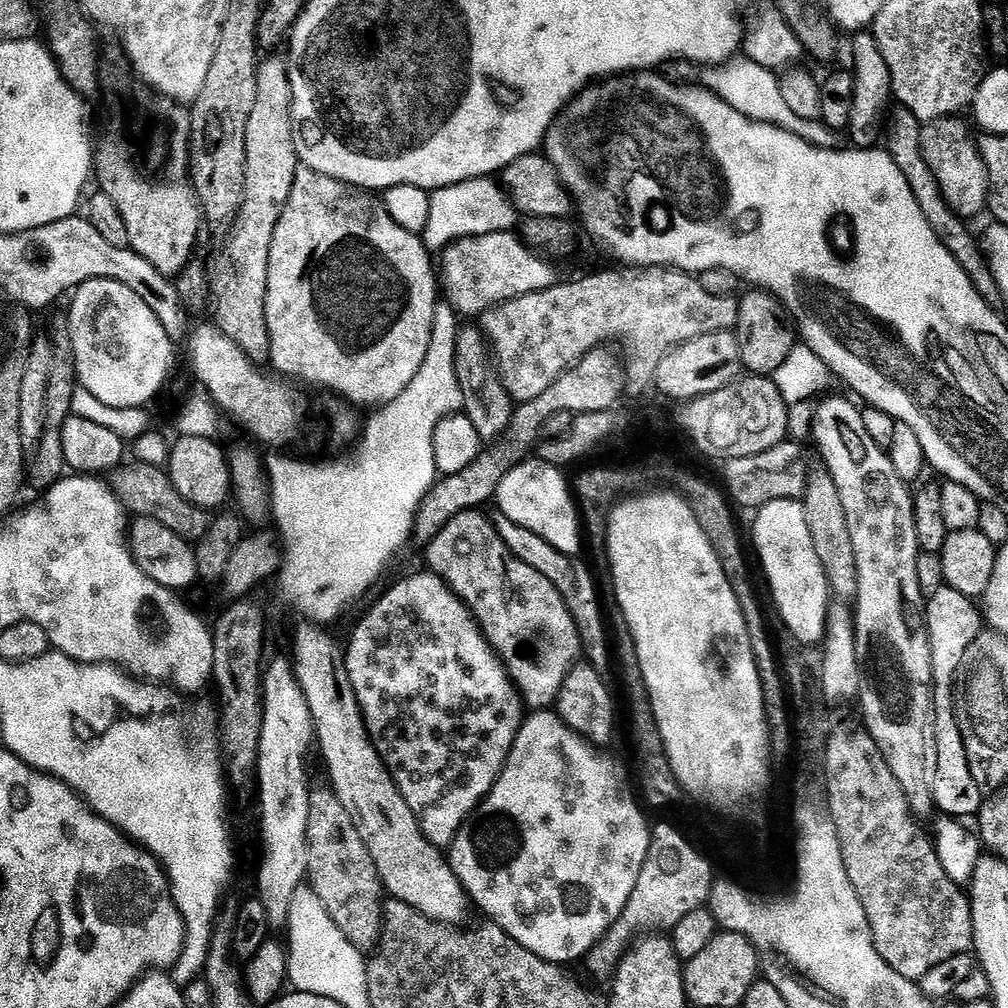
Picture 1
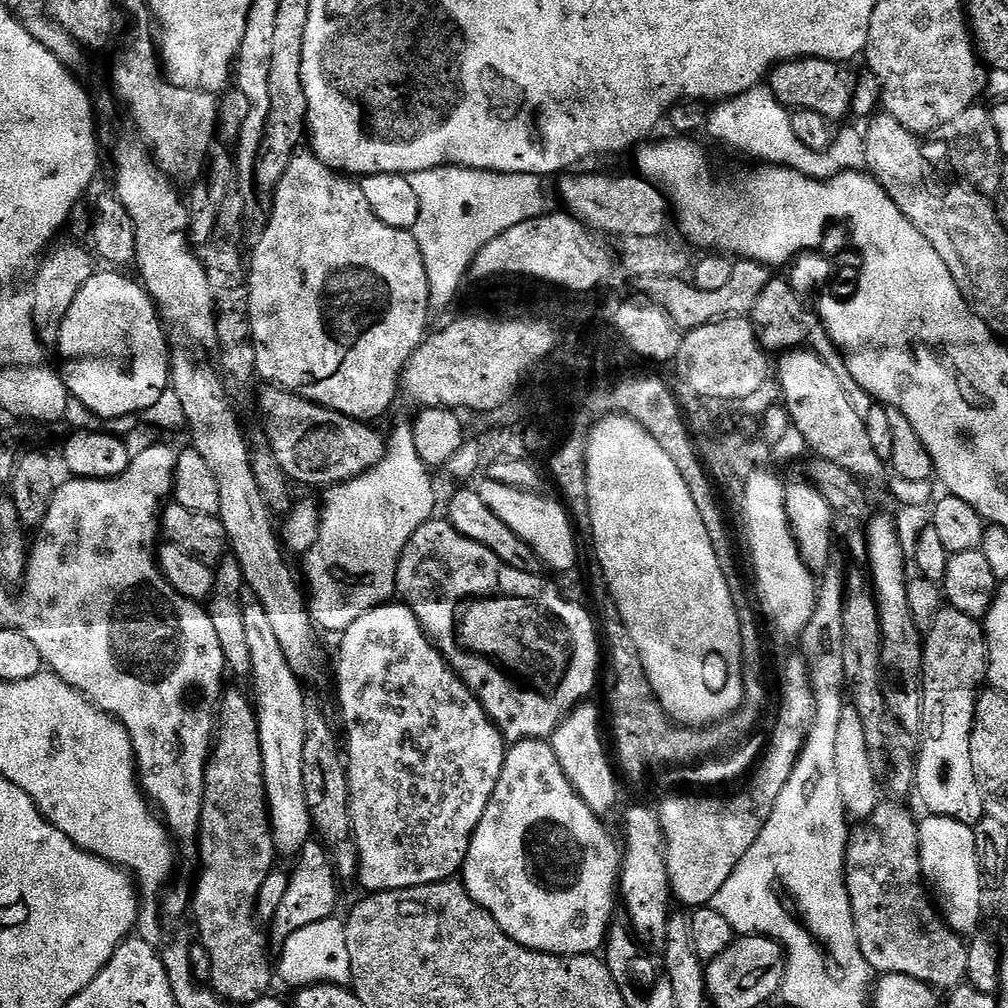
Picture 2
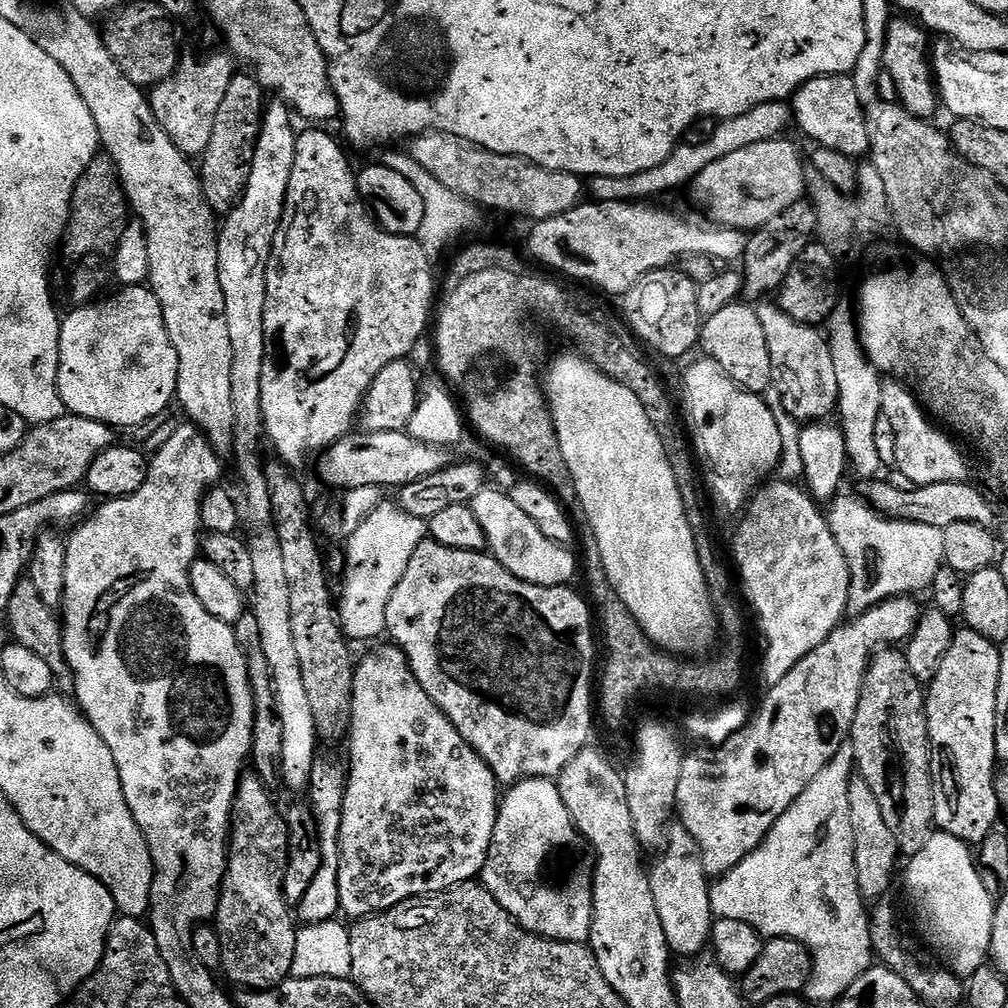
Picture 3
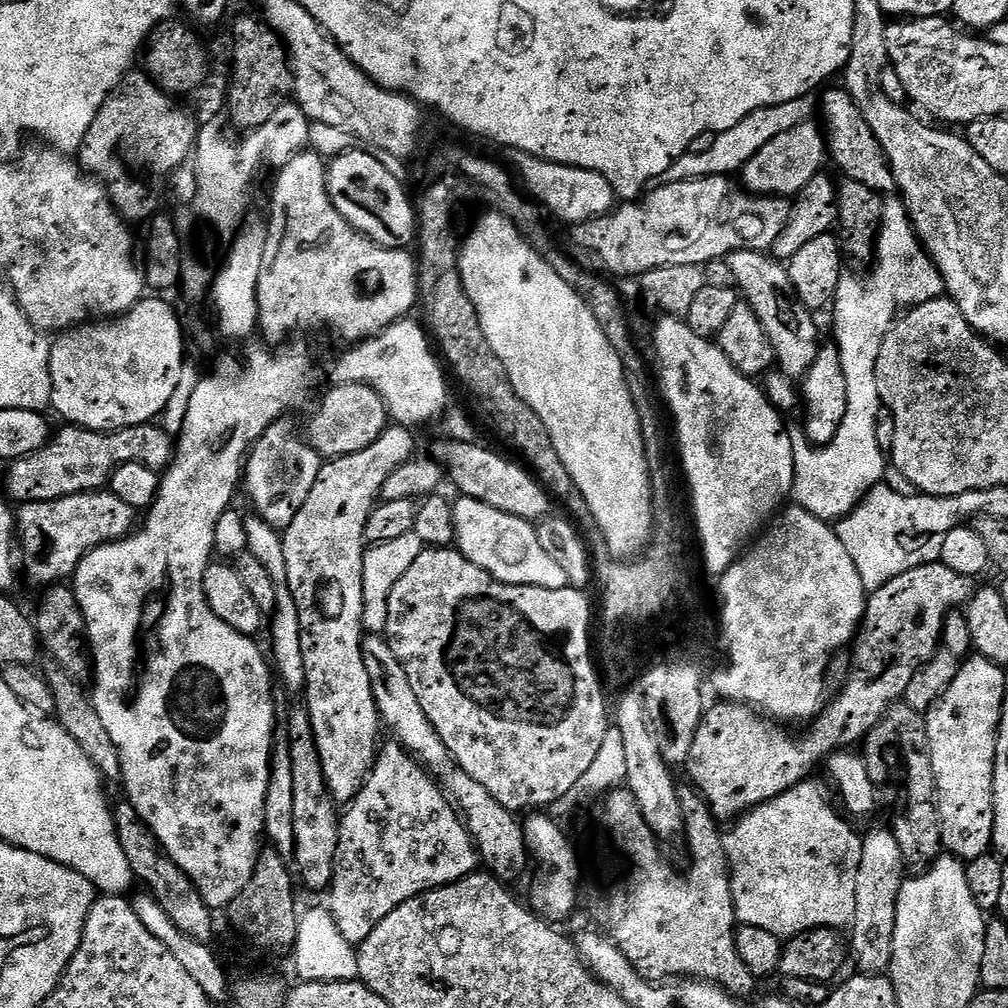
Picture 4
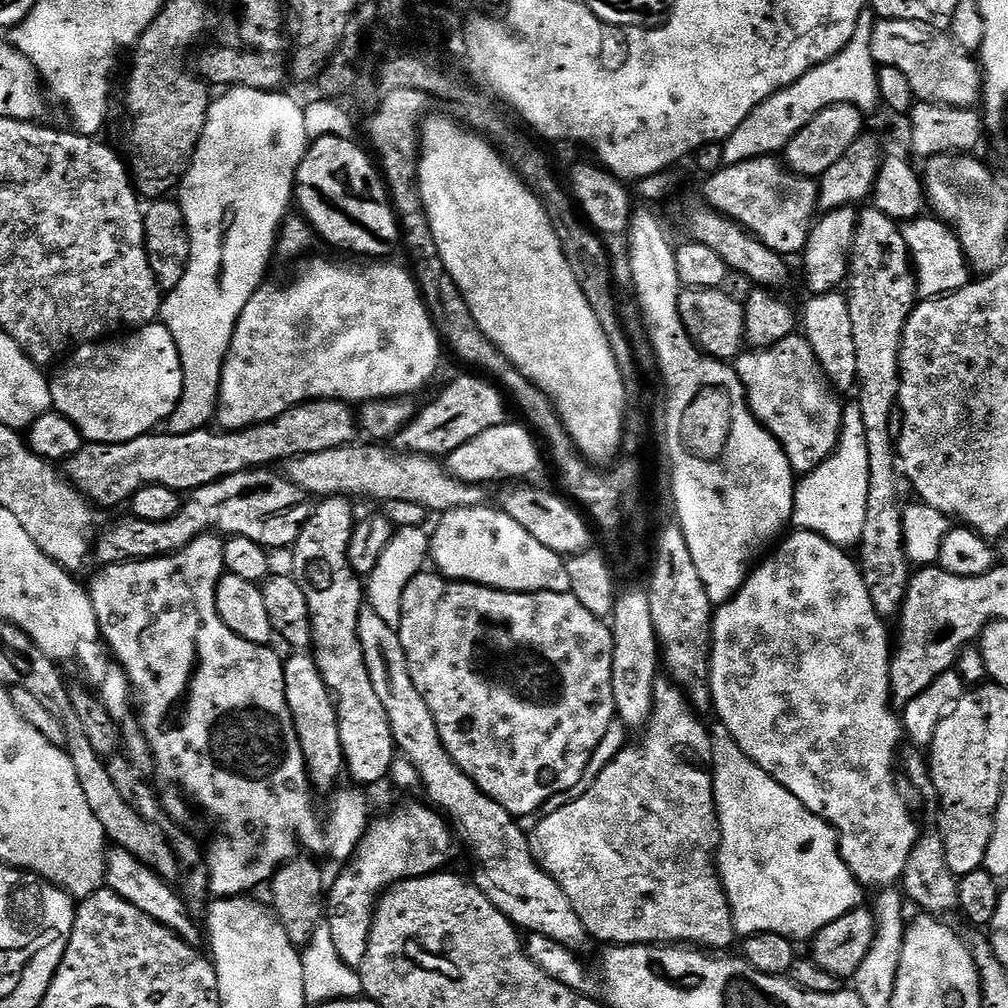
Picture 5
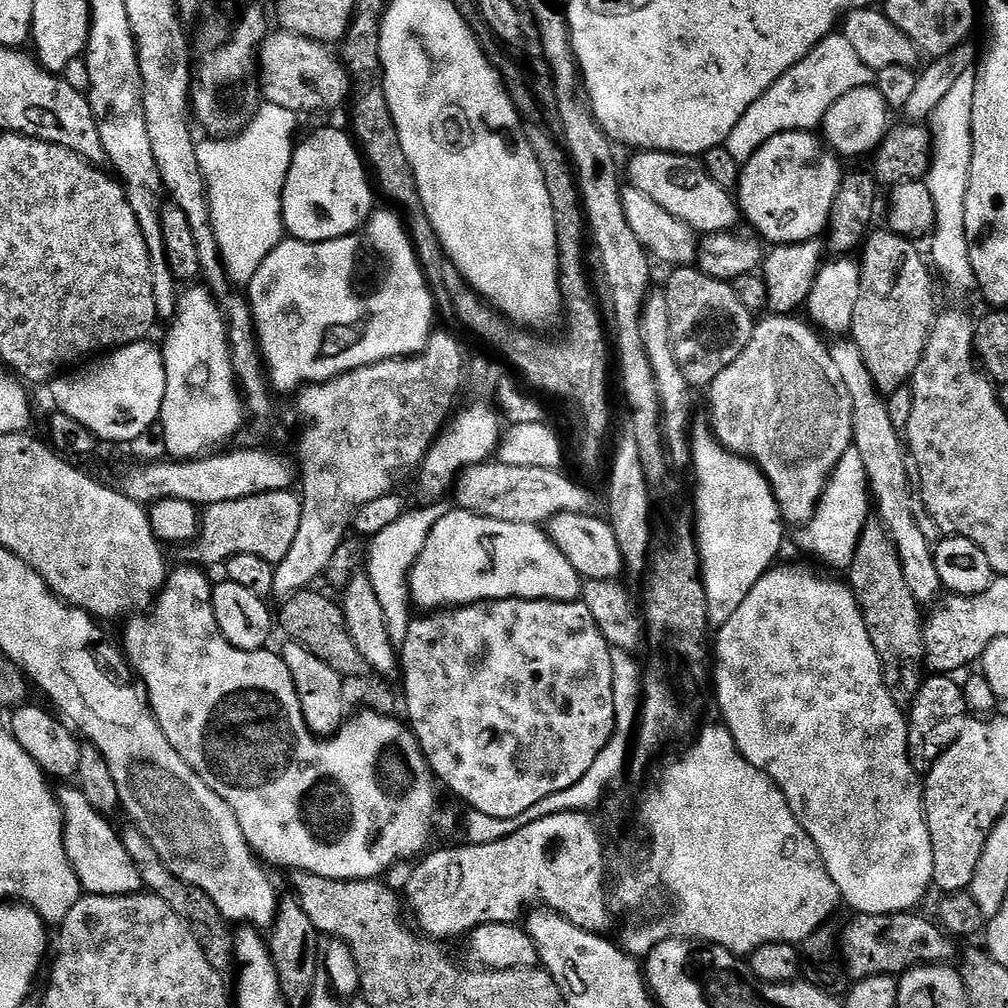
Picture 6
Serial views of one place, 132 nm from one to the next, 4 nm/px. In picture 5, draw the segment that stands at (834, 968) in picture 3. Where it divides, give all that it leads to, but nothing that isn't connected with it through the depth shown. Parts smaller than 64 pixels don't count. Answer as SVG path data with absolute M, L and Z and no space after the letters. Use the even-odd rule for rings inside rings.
M732 750L728 760L715 765L712 772L714 794L716 795L716 819L718 821L718 847L716 866L724 892L728 896L732 921L737 933L747 938L759 932L782 934L793 942L811 941L830 922L842 918L842 914L861 907L859 900L862 885L840 856L840 846L832 829L822 818L812 816L786 786L774 782L774 778L764 776L760 767L752 763L743 752ZM760 780L768 788L760 788ZM760 848L772 848L772 864ZM784 868L788 868L788 888L784 888ZM860 891L860 892L859 892Z

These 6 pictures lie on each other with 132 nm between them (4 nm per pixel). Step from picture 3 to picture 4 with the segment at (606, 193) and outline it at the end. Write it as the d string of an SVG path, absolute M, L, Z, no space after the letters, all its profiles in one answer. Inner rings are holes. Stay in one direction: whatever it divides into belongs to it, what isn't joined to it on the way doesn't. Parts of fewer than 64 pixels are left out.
M803 96L794 102L782 102L778 106L770 106L762 110L754 110L738 126L730 130L719 133L711 150L706 150L706 154L685 154L681 160L677 160L672 166L670 173L672 180L691 180L701 176L726 176L731 177L739 173L762 150L762 146L767 146L773 138L778 138L778 134L786 134L786 130L794 130L794 126L807 124L813 119L812 111L817 111L818 104L812 96Z

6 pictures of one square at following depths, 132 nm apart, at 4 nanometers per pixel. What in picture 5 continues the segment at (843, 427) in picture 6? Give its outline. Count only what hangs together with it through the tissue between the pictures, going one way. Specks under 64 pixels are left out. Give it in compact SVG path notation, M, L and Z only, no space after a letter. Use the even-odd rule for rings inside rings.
M793 334L769 348L745 351L736 357L734 367L744 387L744 393L748 396L750 410L758 418L760 425L770 434L774 434L790 462L793 473L813 472L835 450L840 440L845 405L840 404L839 398L836 397L839 396L837 389L833 388L826 378L810 342L805 340L803 335Z

